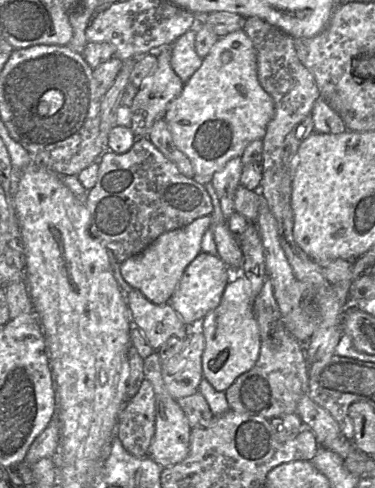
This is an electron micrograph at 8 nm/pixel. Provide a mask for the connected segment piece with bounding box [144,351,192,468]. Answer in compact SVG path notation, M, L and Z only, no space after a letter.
M156 351L144 360L144 374L152 383L156 406L155 433L149 447L149 457L163 468L167 468L180 463L188 456L192 428L177 400L166 390L162 376L162 361Z

